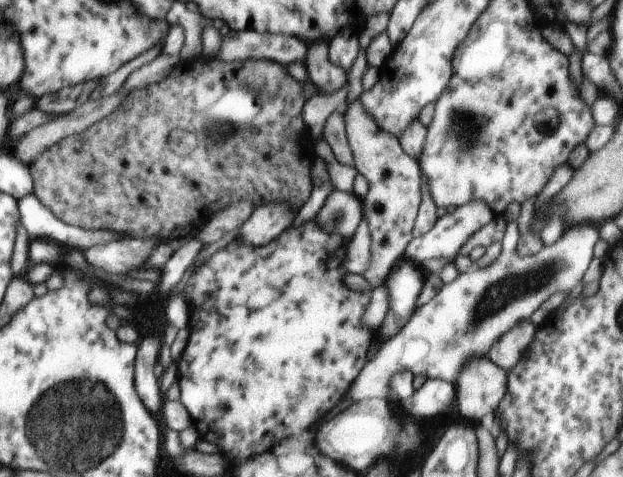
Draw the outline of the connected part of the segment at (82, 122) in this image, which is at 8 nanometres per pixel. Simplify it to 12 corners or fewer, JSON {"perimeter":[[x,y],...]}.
{"perimeter":[[130,96],[89,99],[67,115],[31,131],[17,147],[23,161],[35,161],[66,137],[87,131],[115,115]]}

